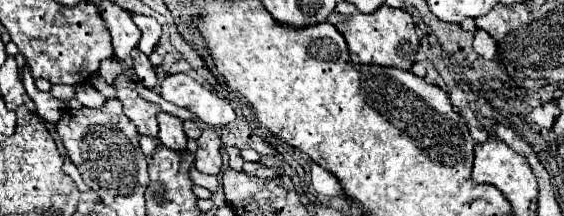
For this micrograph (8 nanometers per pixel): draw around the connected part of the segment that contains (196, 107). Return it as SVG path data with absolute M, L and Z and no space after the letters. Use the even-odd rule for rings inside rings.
M185 73L165 77L159 93L177 107L189 109L201 123L209 127L223 127L235 121L235 111L227 101L213 95Z

